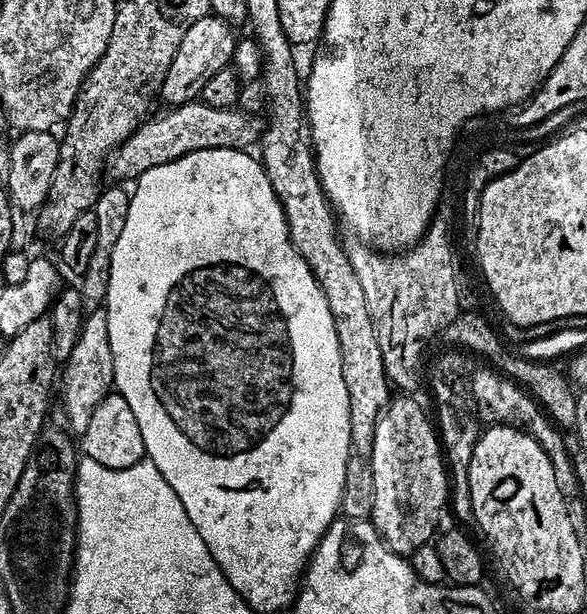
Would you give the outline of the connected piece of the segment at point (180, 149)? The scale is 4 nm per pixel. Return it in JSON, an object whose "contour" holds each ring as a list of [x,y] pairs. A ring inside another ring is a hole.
{"contour":[[[193,102],[191,104],[177,104],[164,111],[168,112],[162,113],[161,116],[154,117],[155,115],[153,115],[151,118],[145,119],[144,123],[130,134],[130,138],[123,140],[119,148],[113,151],[110,157],[110,172],[113,172],[120,179],[117,181],[135,181],[146,170],[150,170],[154,166],[162,166],[166,162],[174,162],[194,150],[218,150],[219,148],[251,149],[257,143],[258,137],[262,132],[259,123],[256,125],[252,120],[244,120],[243,114],[236,108],[215,108],[214,106]]]}

